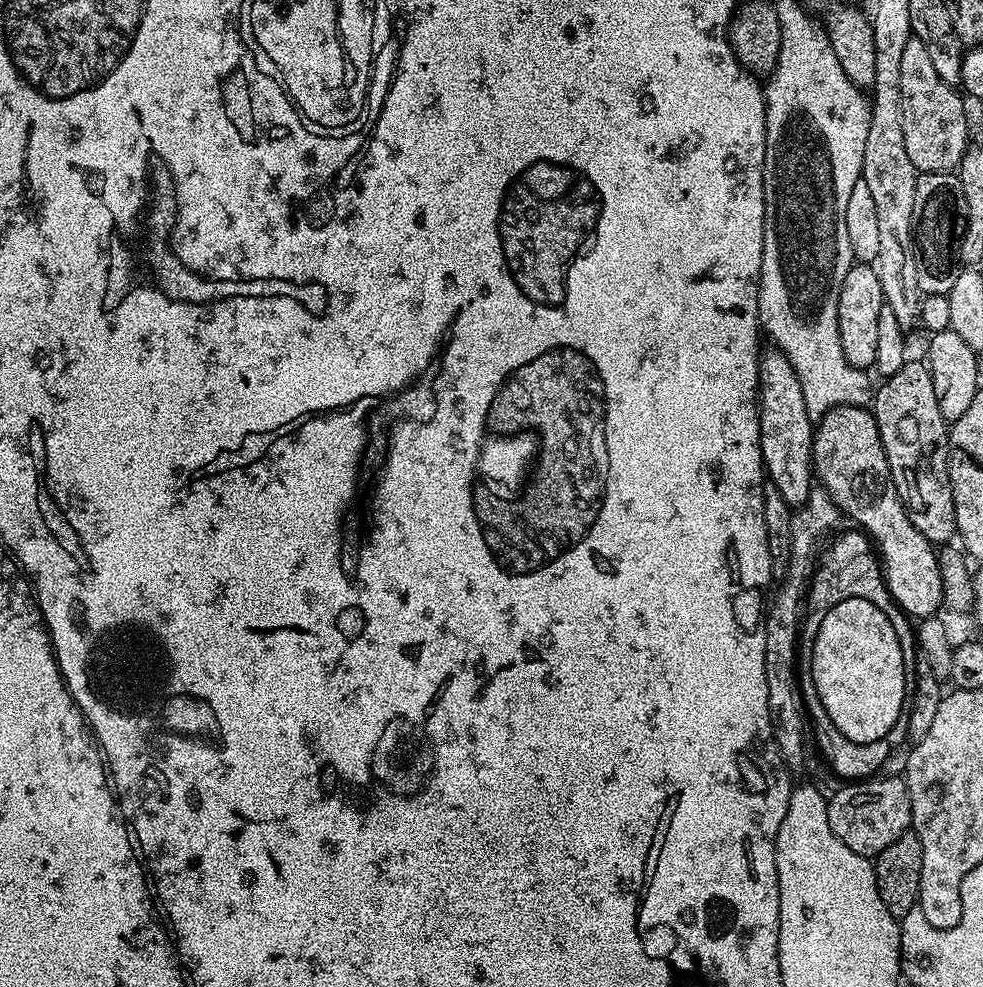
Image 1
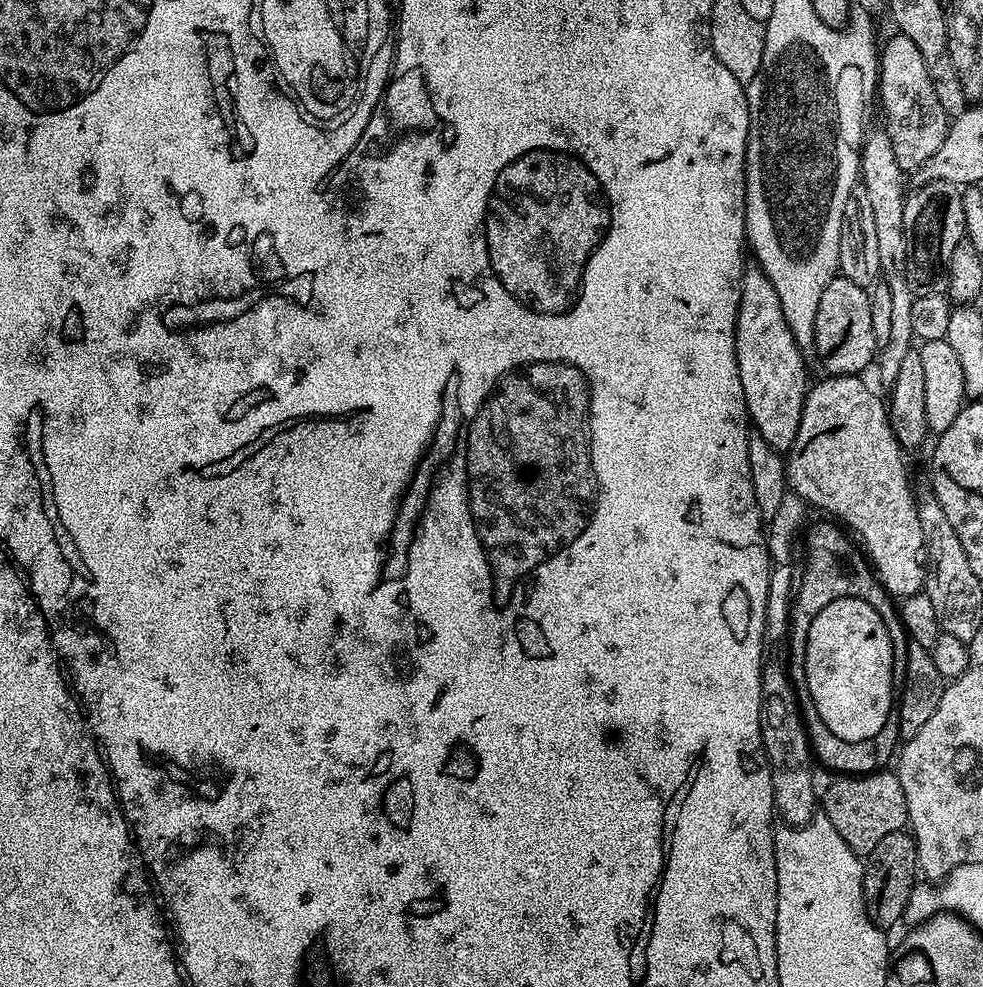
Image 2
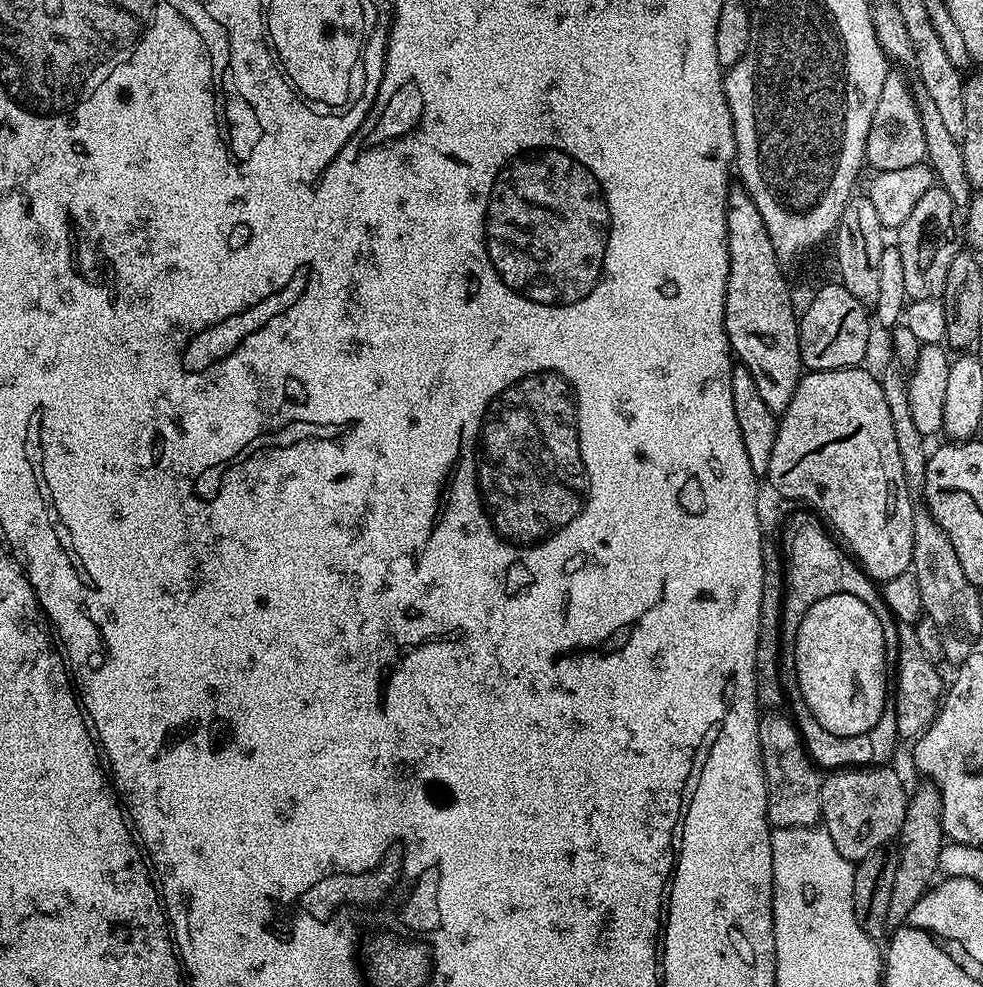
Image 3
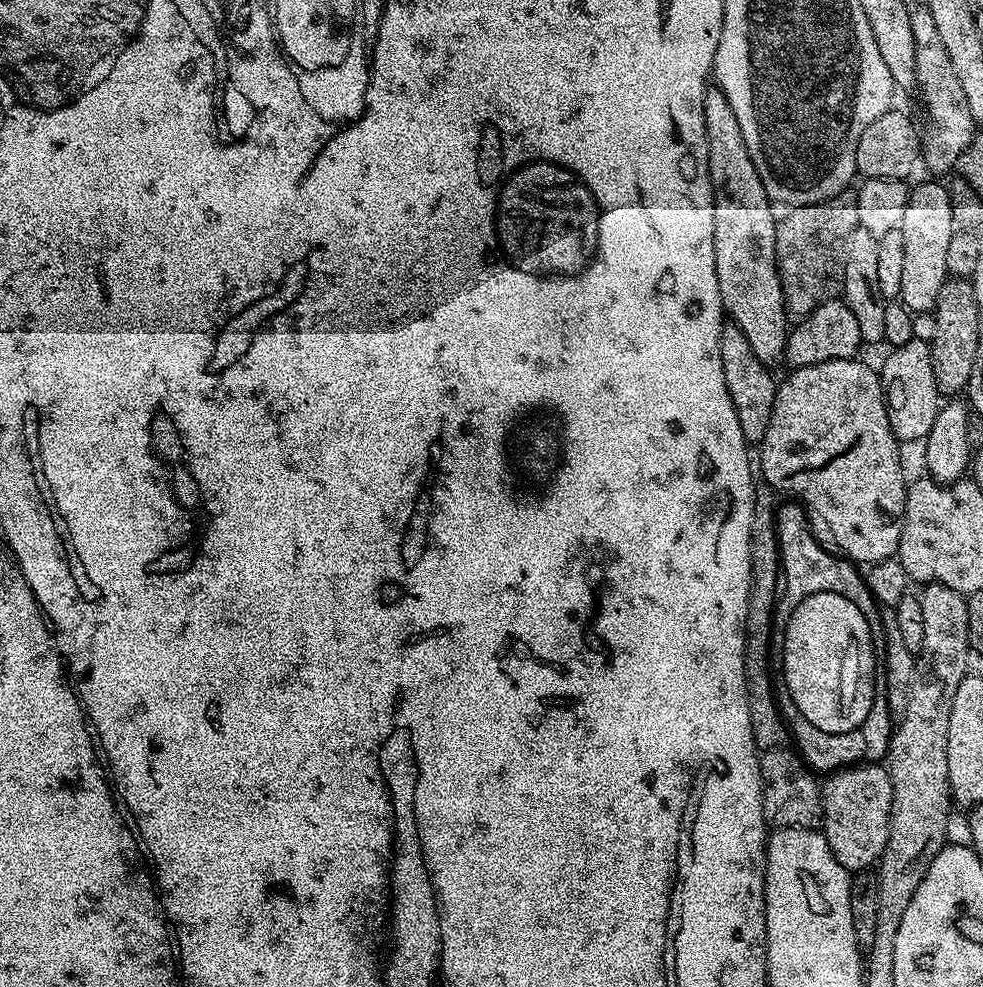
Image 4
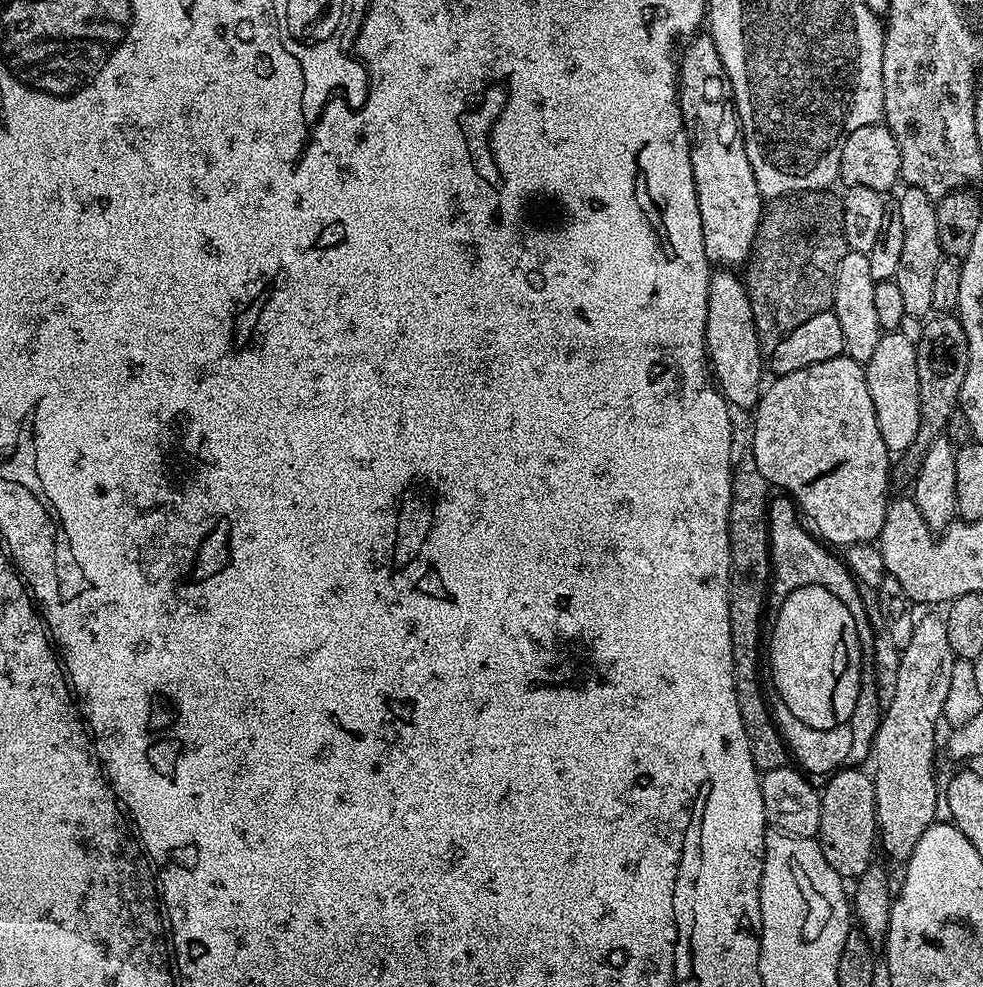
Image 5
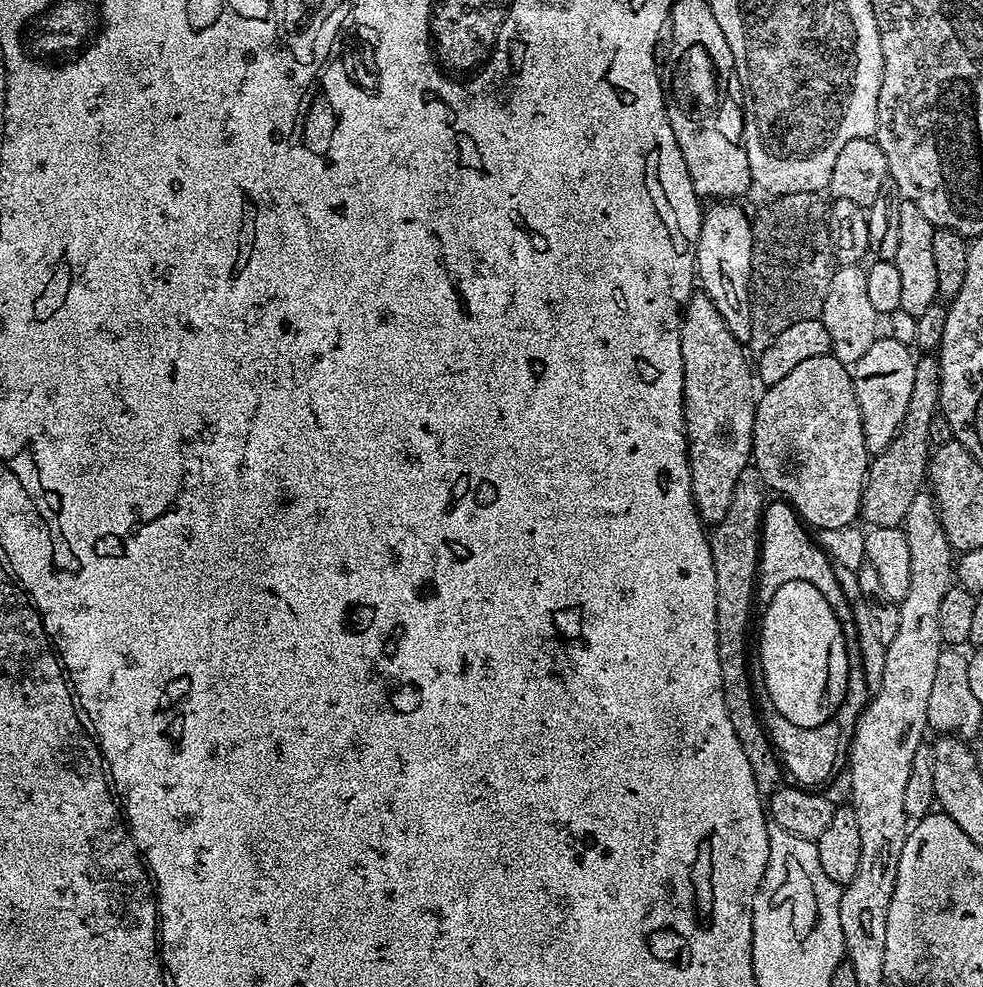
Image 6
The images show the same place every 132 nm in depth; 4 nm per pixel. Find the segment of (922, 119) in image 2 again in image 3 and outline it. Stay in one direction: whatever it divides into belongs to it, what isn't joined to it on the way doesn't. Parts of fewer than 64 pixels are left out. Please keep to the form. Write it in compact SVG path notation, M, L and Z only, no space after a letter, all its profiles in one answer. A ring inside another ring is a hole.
M889 71L886 82L882 82L882 94L878 94L878 106L874 106L874 118L866 134L864 159L867 167L876 172L902 170L921 163L926 157L926 134L922 134L922 118L918 114L916 96L910 80L900 72L903 71Z

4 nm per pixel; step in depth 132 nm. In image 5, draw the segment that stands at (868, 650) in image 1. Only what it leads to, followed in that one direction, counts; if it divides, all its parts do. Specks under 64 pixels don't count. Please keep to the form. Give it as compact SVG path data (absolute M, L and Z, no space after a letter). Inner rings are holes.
M802 586L785 596L782 606L775 612L773 620L776 621L772 624L772 649L766 652L766 664L767 667L768 664L772 667L771 687L776 688L778 694L782 694L782 702L786 706L786 710L790 710L790 714L794 714L794 718L798 718L798 722L806 722L806 726L812 726L817 730L827 730L839 724L847 724L848 719L854 714L854 706L858 703L860 667L862 666L858 630L854 630L854 618L850 618L850 610L846 606L842 606L842 602L838 598L834 598L834 594L830 594L830 590L826 590L822 586Z

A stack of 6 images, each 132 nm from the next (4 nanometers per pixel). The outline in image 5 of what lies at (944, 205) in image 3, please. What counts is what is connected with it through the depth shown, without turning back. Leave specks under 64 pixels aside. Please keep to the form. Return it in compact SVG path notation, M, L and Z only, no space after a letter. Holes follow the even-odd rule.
M905 187L900 196L898 211L902 218L902 258L898 258L898 270L895 282L902 293L906 306L906 315L924 318L932 312L932 293L934 273L938 270L938 262L942 259L938 242L938 218L933 197L922 190Z

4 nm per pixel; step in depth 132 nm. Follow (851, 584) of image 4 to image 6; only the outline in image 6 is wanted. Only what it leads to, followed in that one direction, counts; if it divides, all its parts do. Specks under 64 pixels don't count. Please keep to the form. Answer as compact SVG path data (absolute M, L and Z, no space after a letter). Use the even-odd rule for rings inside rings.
M783 498L769 503L764 510L764 521L760 524L760 566L756 570L756 596L761 605L770 602L774 590L786 582L810 582L830 602L830 610L834 610L834 618L844 625L844 641L846 648L852 652L860 649L861 625L856 625L856 616L848 605L848 596L840 585L837 569L820 548L815 539L808 537L809 529L803 520L796 515L796 509Z

